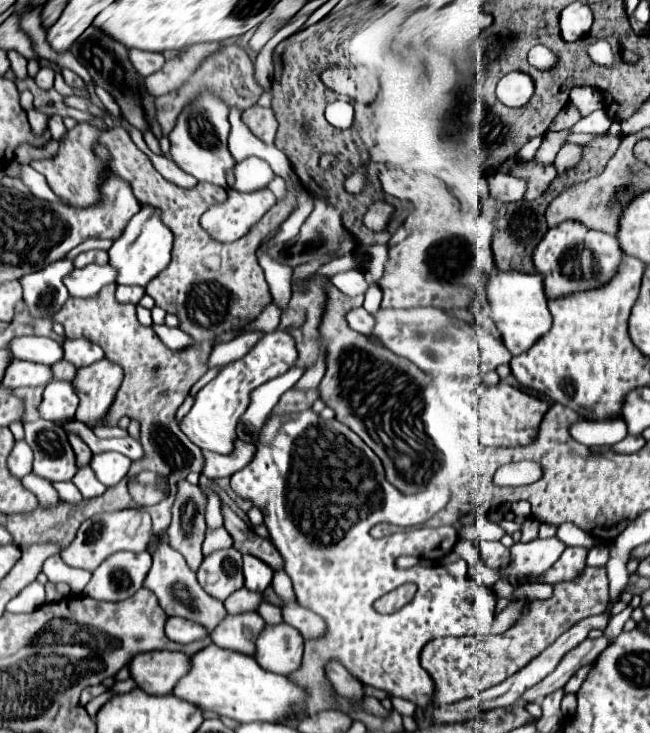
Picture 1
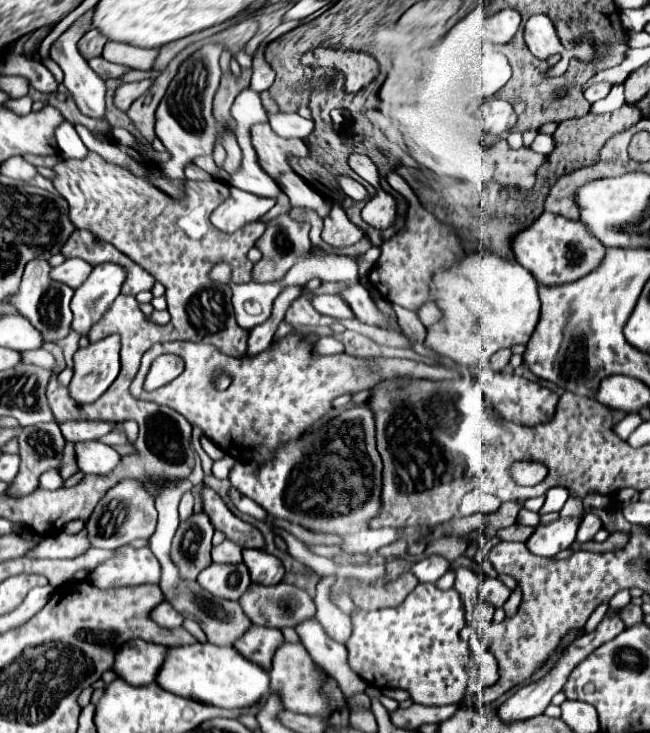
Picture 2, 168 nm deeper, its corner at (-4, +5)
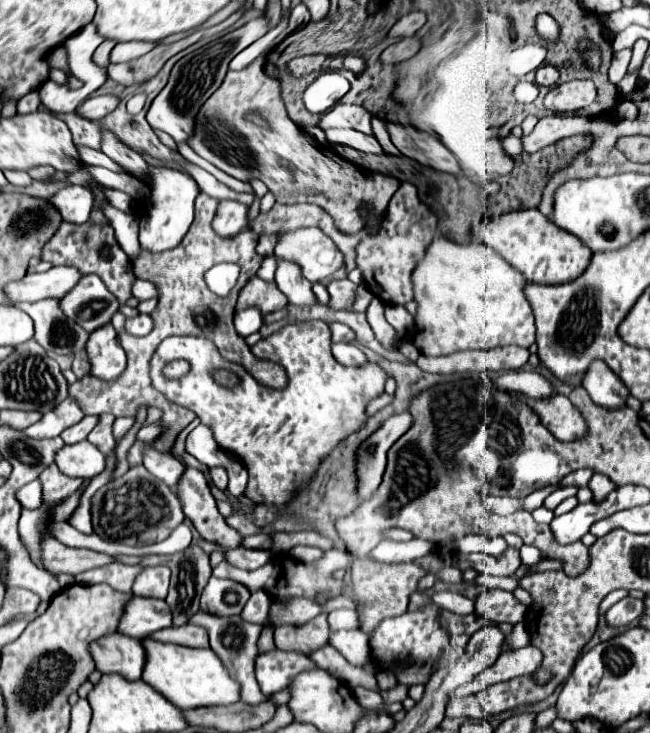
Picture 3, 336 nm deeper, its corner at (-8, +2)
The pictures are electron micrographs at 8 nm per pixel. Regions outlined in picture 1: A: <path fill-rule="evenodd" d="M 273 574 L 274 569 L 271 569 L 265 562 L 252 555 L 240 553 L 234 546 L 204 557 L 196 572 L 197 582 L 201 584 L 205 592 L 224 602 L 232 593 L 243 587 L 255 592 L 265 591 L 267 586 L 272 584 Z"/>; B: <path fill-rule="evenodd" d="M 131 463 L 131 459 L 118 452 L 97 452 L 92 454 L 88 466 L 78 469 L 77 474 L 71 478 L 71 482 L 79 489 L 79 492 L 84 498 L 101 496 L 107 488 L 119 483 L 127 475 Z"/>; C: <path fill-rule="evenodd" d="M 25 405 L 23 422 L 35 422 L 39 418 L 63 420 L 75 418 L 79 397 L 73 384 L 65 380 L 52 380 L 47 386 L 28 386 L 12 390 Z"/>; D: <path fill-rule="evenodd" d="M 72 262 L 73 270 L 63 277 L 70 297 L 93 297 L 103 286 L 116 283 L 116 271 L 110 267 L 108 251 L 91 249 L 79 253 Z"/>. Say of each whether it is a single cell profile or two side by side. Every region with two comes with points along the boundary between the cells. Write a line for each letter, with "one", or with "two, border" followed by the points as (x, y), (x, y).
A: two, border (242, 554), (241, 570), (244, 586)
B: two, border (88, 465), (94, 476), (108, 487)
C: two, border (44, 386), (39, 404), (40, 417)
D: two, border (108, 263), (90, 263), (74, 268)

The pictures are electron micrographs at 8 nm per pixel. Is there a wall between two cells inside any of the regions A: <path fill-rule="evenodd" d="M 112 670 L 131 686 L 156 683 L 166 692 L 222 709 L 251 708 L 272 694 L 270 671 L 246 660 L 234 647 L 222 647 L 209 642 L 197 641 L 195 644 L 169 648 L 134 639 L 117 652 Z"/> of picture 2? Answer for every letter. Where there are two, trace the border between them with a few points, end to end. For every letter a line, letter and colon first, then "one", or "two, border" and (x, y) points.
A: two, border (169, 648), (166, 658), (156, 675), (156, 682)

